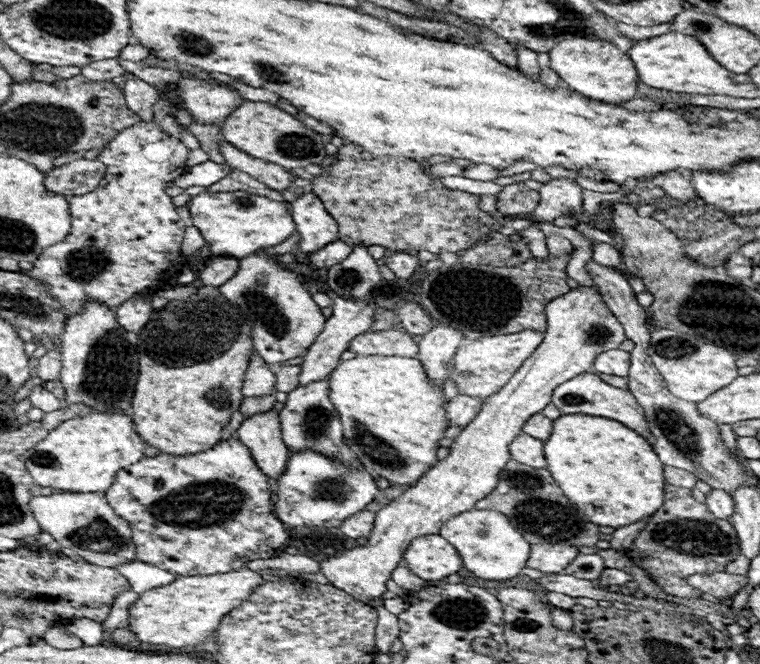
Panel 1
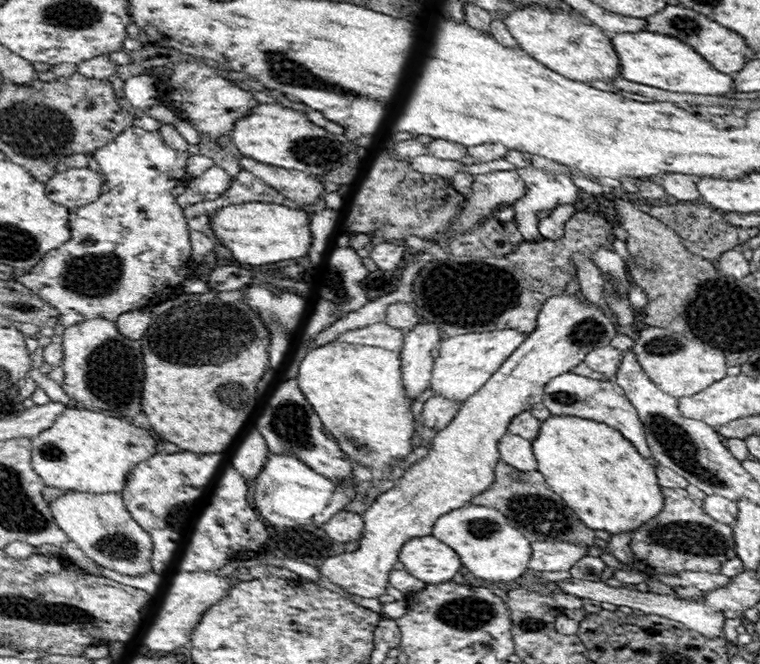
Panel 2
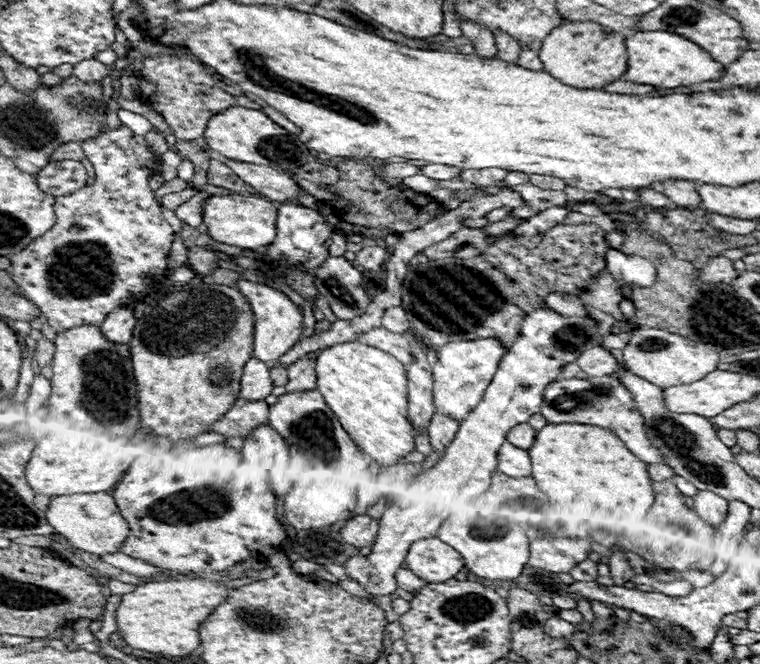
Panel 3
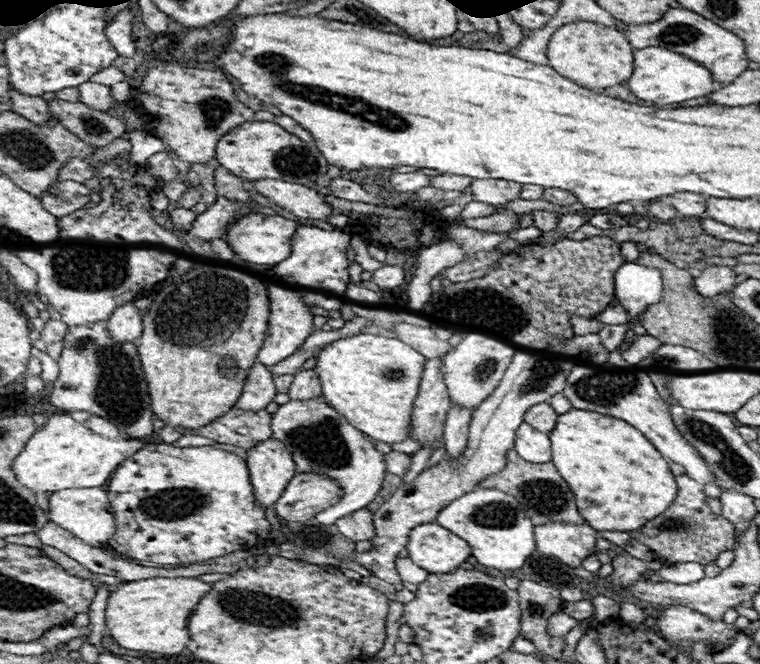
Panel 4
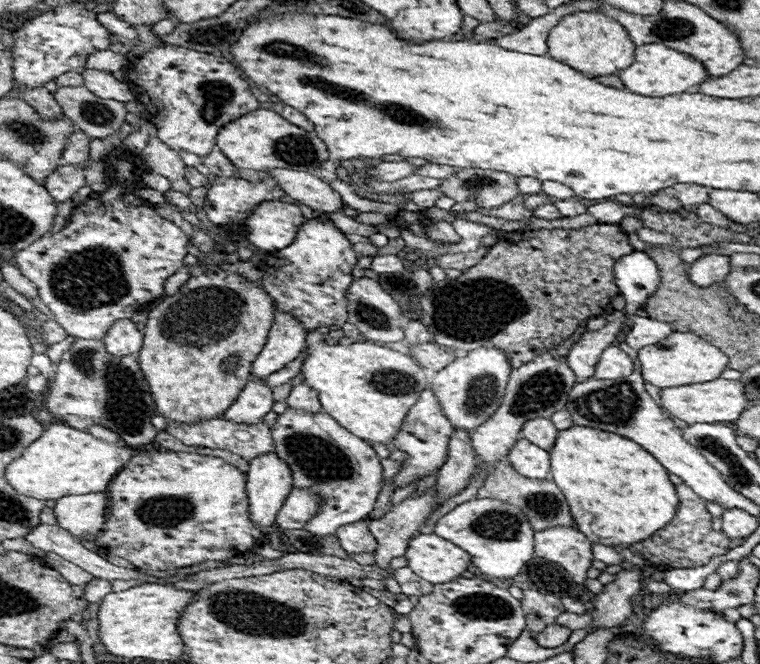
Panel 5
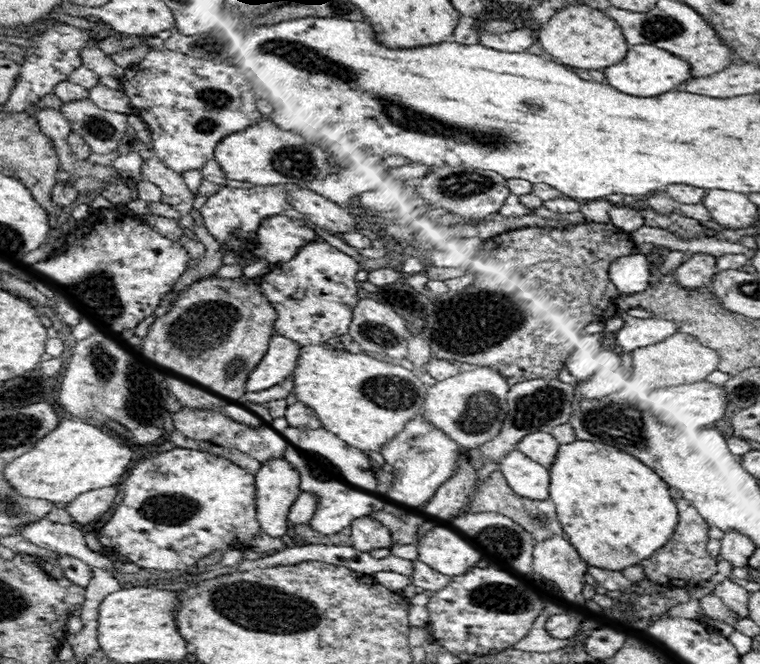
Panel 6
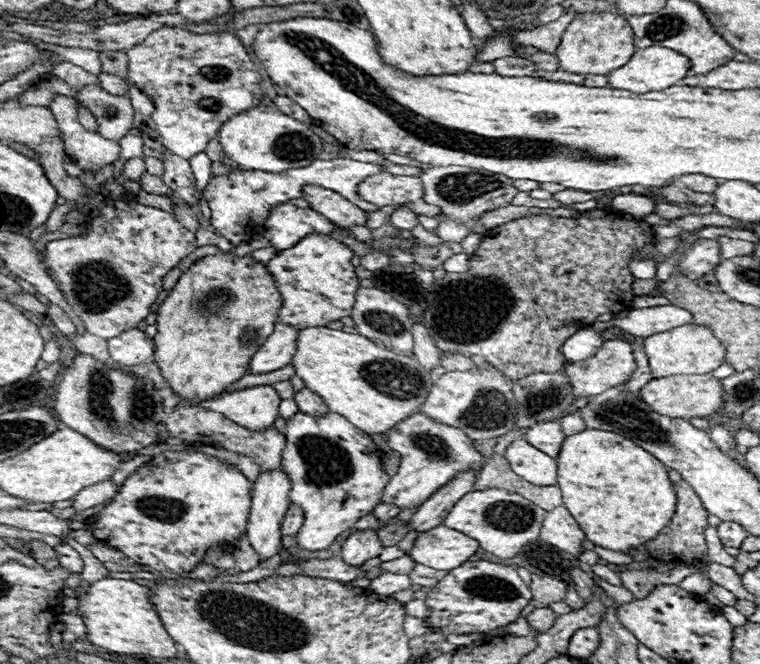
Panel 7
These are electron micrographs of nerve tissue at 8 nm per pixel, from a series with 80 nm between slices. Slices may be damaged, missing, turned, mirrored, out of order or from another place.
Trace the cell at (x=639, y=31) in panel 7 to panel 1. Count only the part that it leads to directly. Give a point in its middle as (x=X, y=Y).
(x=740, y=51)

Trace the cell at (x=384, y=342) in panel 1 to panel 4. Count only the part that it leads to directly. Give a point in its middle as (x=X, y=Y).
(x=424, y=339)

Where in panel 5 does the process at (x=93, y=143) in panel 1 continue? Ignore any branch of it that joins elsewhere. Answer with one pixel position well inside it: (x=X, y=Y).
(x=14, y=127)

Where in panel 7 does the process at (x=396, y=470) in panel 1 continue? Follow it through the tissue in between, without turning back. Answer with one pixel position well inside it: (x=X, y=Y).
(x=369, y=385)

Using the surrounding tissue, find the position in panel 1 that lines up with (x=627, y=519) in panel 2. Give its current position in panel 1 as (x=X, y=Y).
(x=630, y=518)

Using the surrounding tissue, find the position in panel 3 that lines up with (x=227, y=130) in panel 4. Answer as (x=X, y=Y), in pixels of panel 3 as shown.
(x=213, y=116)

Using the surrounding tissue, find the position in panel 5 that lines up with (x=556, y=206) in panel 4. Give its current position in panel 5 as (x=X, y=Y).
(x=557, y=197)

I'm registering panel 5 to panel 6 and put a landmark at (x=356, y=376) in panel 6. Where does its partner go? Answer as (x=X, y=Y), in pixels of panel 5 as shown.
(x=356, y=365)

